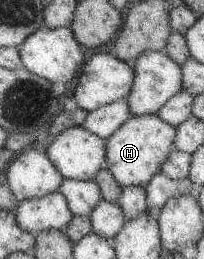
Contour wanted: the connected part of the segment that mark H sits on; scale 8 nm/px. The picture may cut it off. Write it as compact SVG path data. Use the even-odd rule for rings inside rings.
M157 114L129 116L109 137L103 139L105 168L120 186L144 186L150 177L160 173L165 157L172 150L175 127L161 121Z

